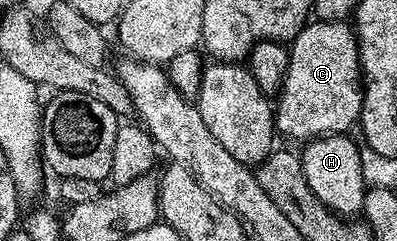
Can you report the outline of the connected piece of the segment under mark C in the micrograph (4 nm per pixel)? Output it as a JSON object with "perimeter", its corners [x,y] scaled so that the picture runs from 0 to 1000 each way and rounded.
{"perimeter":[[[781,87],[738,154],[725,212],[723,299],[693,407],[695,552],[786,581],[892,535],[914,432],[909,237],[892,112],[869,91]]]}

